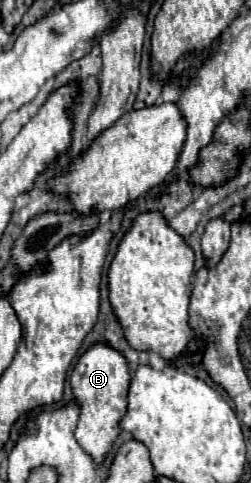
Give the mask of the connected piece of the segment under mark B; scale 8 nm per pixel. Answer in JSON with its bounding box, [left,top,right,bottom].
[70,342,130,464]

